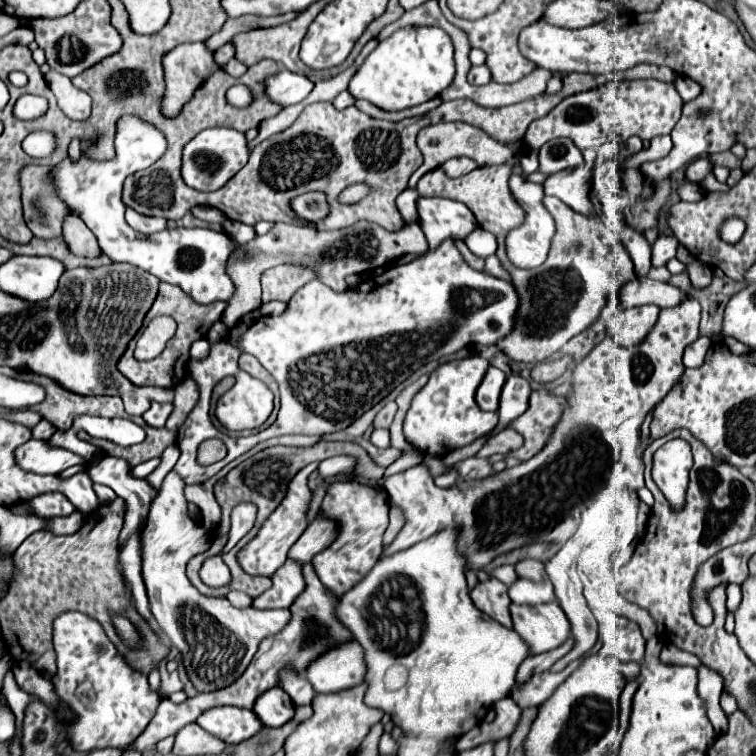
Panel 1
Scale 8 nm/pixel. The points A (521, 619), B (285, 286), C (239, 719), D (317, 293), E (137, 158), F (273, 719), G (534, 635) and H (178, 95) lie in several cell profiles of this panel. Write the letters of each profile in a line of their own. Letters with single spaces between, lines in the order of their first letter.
A G
B
C
D
E
F
H

